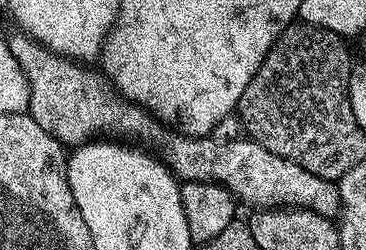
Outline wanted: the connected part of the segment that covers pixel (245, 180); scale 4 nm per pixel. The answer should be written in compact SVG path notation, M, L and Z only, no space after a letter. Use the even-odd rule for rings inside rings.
M166 127L157 132L157 138L167 146L167 154L162 161L180 181L216 182L240 203L251 204L254 208L309 210L330 218L340 213L339 187L332 179L314 176L299 164L269 152L251 139L238 138L225 142L213 136L188 138Z

